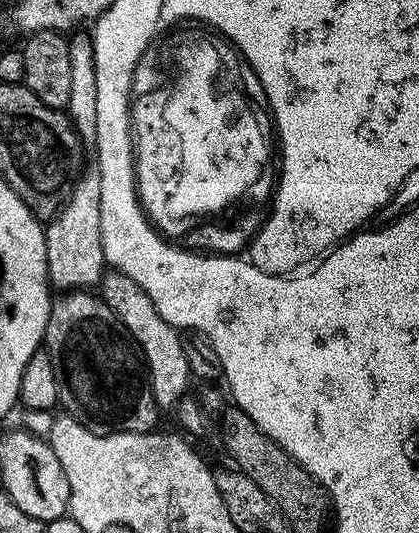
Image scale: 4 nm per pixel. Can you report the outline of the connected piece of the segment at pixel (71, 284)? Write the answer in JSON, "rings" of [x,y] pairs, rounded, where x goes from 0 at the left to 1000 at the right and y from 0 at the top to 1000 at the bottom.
{"rings":[[[212,306],[193,319],[193,328],[174,351],[174,362],[153,388],[105,424],[107,462],[112,463],[112,501],[117,531],[136,546],[212,546],[239,537],[243,520],[255,510],[241,447],[241,338],[229,308]]]}

